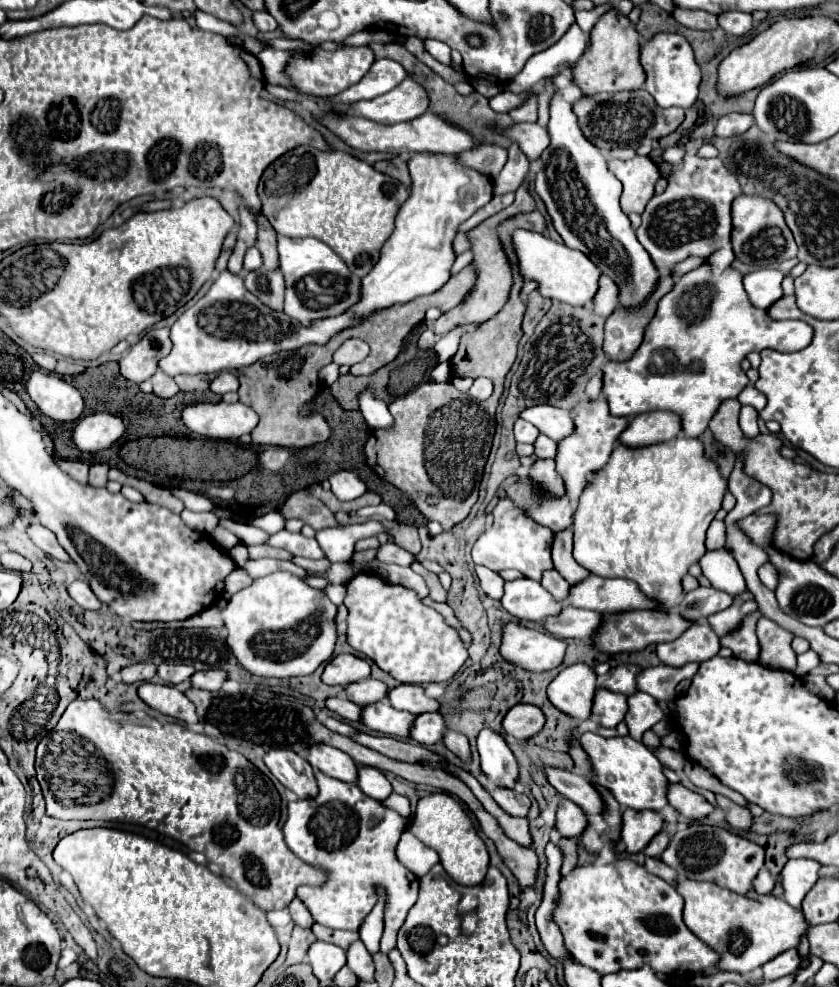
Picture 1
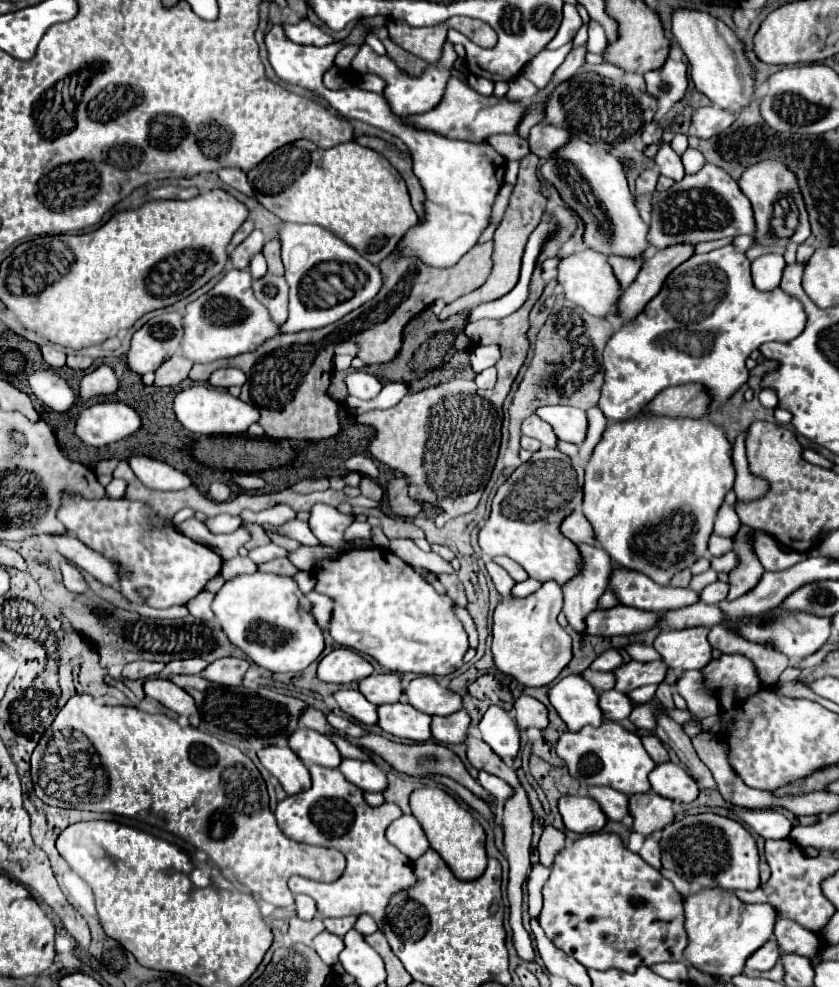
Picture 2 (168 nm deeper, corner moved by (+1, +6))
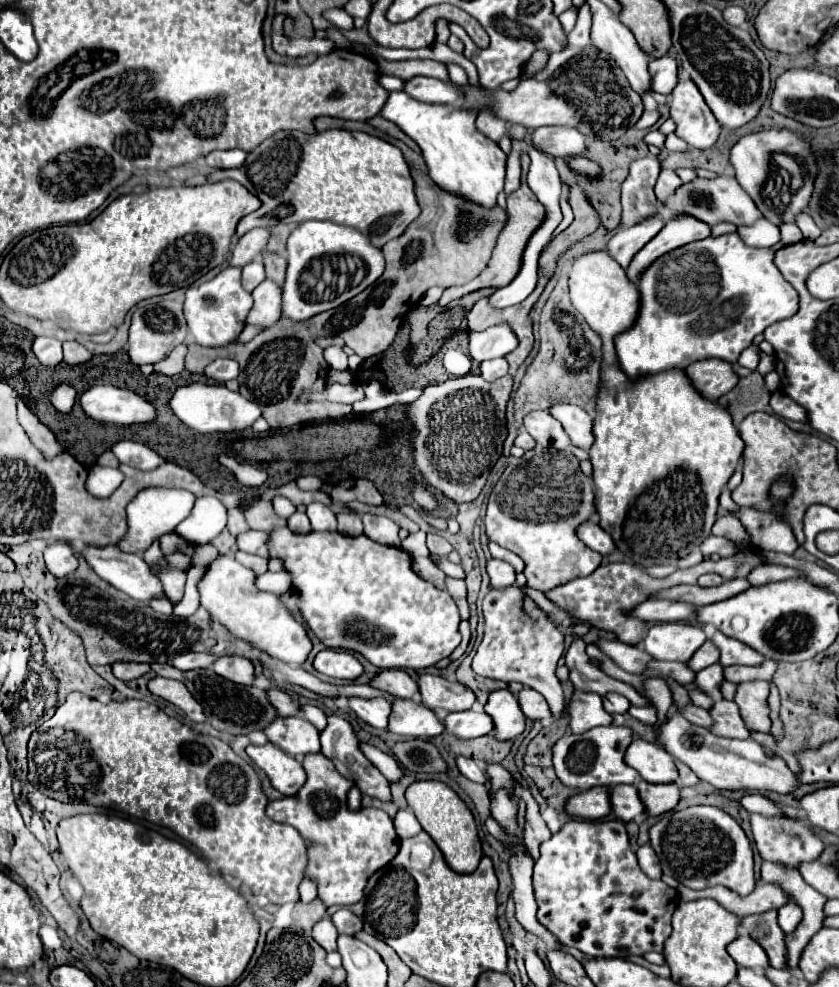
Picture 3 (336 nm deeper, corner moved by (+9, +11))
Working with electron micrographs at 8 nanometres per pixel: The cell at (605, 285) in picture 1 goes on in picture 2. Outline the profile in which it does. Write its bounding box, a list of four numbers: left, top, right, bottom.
[608,256,642,290]

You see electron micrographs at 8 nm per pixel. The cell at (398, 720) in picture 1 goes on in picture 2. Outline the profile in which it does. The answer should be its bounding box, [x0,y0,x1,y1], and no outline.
[378,702,430,742]

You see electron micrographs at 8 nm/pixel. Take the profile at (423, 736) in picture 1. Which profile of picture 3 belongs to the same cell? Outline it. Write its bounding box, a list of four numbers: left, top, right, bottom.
[444,707,494,739]

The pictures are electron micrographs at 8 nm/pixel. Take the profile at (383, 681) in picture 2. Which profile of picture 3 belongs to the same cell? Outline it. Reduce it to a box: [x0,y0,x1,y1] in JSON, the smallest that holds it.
[374,669,418,699]

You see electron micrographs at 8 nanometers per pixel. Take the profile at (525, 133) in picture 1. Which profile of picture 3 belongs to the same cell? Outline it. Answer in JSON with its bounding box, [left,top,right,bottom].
[532,127,588,157]

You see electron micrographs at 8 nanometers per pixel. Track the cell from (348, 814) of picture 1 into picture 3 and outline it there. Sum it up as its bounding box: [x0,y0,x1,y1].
[266,753,400,905]

